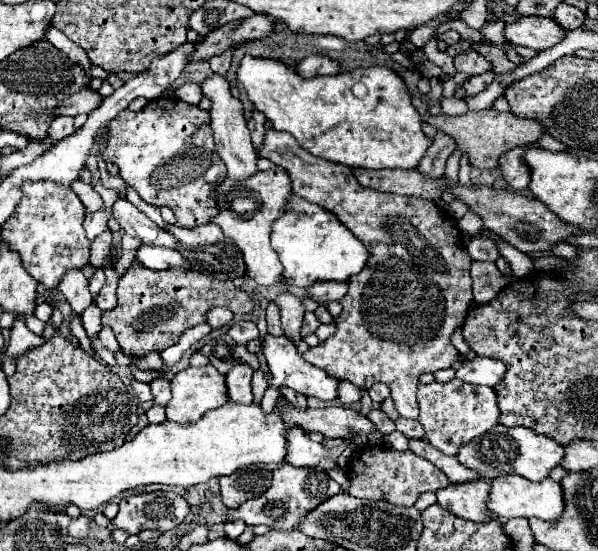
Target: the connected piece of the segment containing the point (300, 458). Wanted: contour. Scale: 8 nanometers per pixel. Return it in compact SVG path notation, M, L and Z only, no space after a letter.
M296 427L290 435L288 435L288 463L298 465L298 467L324 467L334 469L338 467L336 459L340 455L340 451L336 449L328 449L322 443L312 441L300 427Z

